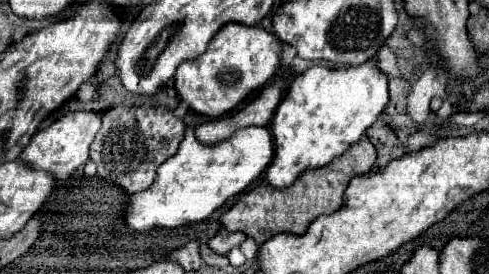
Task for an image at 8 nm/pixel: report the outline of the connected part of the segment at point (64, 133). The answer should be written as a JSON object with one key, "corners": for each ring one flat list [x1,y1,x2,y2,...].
{"corners":[[69,112,57,122,53,122,49,128,39,130,31,142,25,146,25,150,19,154,19,162,29,164,31,168,45,170,55,180,69,178,79,166,83,166,89,160,89,144,93,142,97,130,101,128,101,116,95,112]]}

